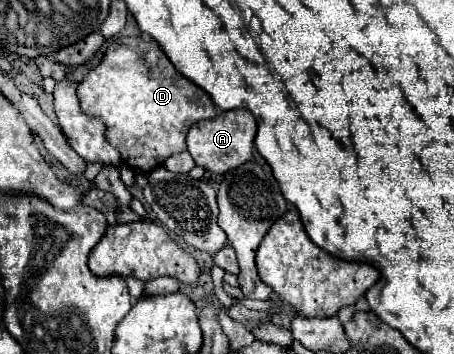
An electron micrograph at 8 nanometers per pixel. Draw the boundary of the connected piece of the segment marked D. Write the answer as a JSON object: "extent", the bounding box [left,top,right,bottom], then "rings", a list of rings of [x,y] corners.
{"extent":[76,37,218,173],"rings":[[[120,37],[112,41],[102,57],[102,61],[90,69],[84,81],[76,89],[78,101],[84,115],[98,117],[106,125],[106,141],[120,151],[122,161],[130,169],[138,169],[138,173],[154,171],[156,167],[164,165],[164,161],[174,155],[186,151],[186,133],[192,123],[202,119],[212,119],[218,115],[212,99],[198,89],[190,79],[180,75],[170,59],[164,55],[160,45],[154,39],[144,41],[142,37]]]}

